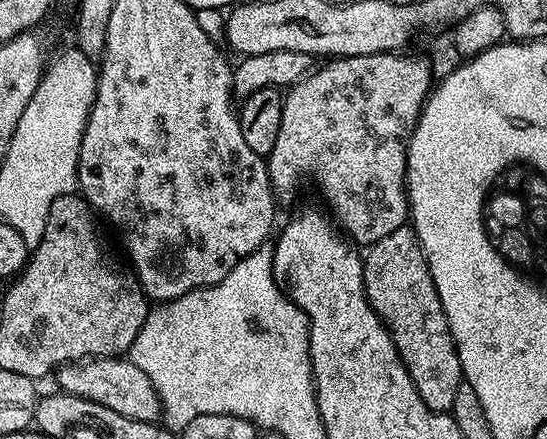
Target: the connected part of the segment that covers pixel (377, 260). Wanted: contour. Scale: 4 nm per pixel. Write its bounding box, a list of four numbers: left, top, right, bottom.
[363,224,463,413]

